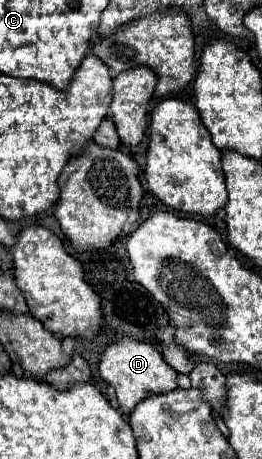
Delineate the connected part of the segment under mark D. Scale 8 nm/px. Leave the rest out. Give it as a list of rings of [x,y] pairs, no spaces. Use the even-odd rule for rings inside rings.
[[[123,336],[105,346],[99,358],[99,376],[115,388],[119,406],[125,414],[129,414],[135,408],[135,404],[147,398],[149,394],[177,388],[177,382],[175,382],[177,372],[163,360],[163,356],[151,344],[139,342],[131,336]]]

